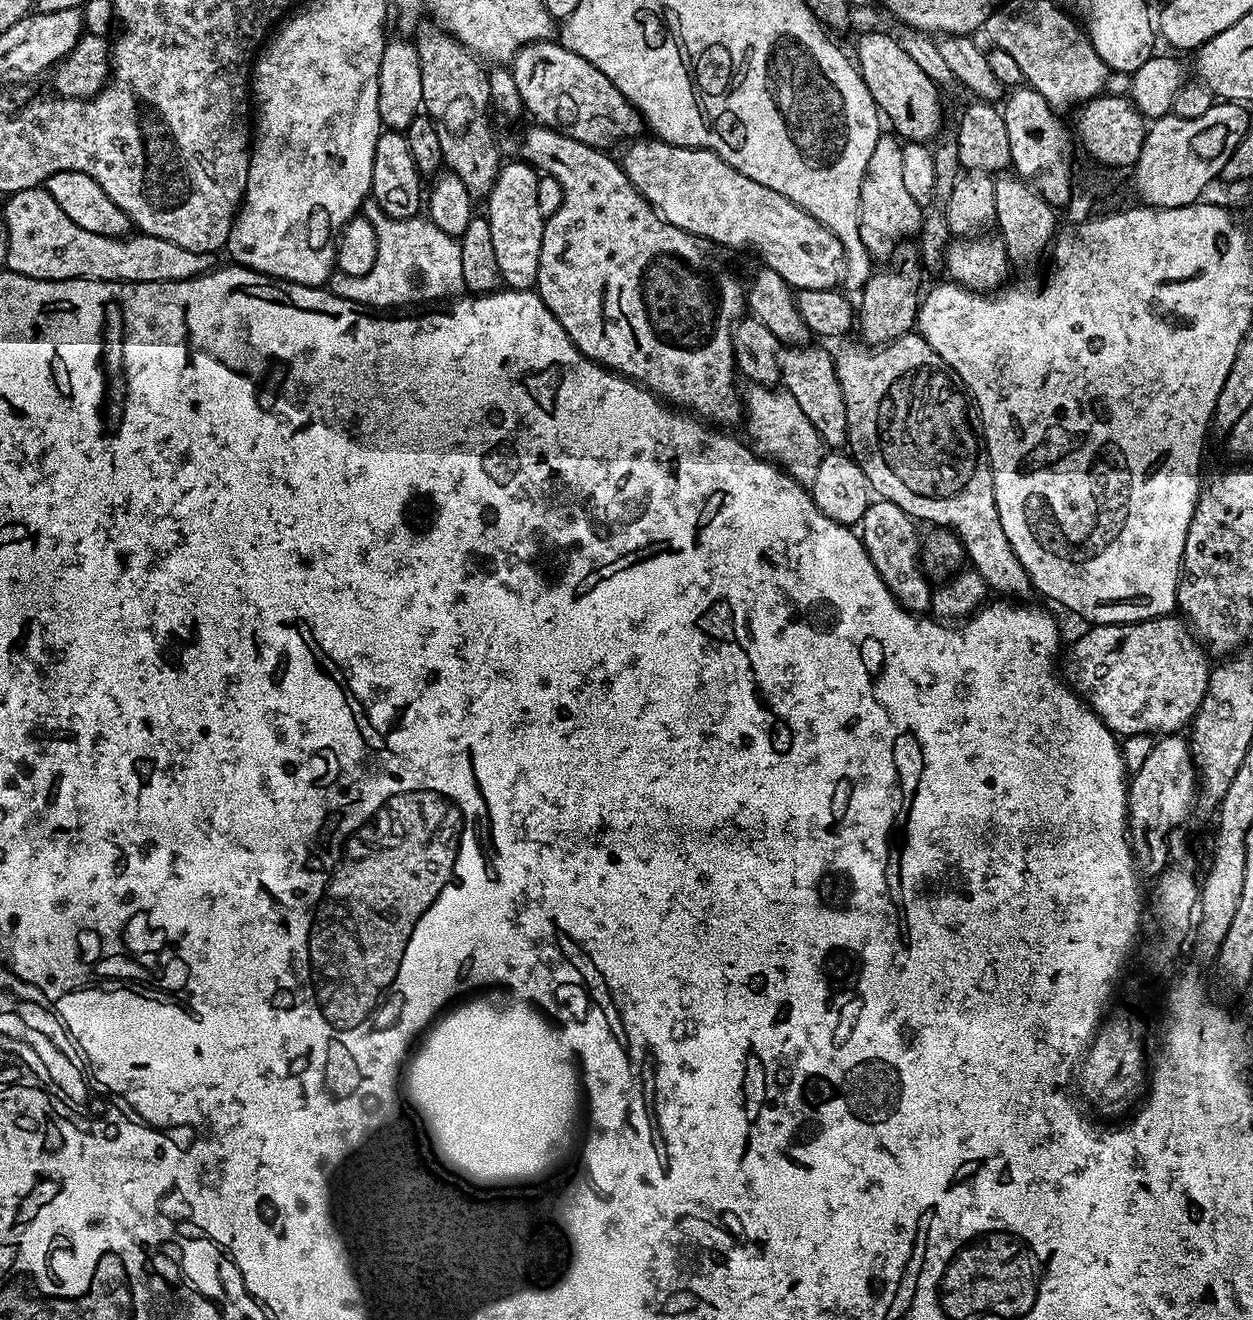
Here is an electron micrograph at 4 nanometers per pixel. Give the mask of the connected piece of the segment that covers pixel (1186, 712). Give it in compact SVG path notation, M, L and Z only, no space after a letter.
M1169 614L1133 624L1093 624L1087 630L1089 632L1082 633L1068 652L1066 683L1096 711L1111 732L1120 738L1148 733L1176 734L1191 725L1208 689L1210 656L1179 615Z

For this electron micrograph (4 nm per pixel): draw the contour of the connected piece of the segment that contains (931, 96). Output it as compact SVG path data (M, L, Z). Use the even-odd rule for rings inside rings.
M868 32L856 44L856 56L854 52L854 60L860 69L860 76L866 82L866 90L870 90L870 94L874 98L877 109L892 123L891 131L895 133L901 141L904 142L932 142L940 136L942 129L945 127L944 108L940 105L942 92L937 88L935 82L926 76L925 71L921 69L902 50L895 37L887 32Z

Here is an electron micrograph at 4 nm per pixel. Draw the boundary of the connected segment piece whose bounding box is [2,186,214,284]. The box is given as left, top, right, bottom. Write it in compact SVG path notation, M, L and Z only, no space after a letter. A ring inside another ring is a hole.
M43 186L11 193L5 200L2 223L8 231L9 272L39 280L128 280L133 284L189 280L214 267L213 253L186 250L186 246L166 242L166 238L90 234L90 230L82 230L66 218L66 210L50 198Z

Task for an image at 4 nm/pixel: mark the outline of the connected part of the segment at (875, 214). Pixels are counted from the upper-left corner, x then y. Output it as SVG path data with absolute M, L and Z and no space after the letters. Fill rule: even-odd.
M881 134L878 142L874 142L874 154L870 154L870 162L866 162L866 174L860 187L860 237L869 256L873 258L890 255L899 240L907 236L915 237L920 231L921 205L910 198L902 178L903 149L904 144L895 135Z

